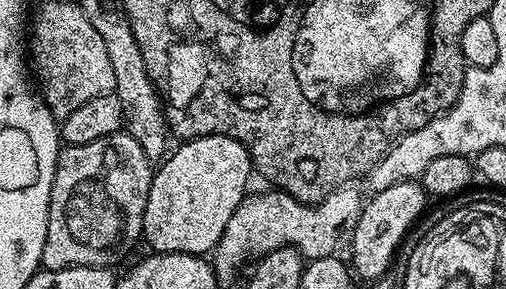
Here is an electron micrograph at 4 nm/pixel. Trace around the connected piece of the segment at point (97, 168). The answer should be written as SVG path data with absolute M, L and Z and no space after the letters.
M124 130L114 135L87 141L87 145L65 145L58 150L55 181L51 185L51 205L47 217L47 239L43 241L41 267L58 271L68 267L112 268L143 235L143 217L147 209L147 193L155 167L135 137Z

